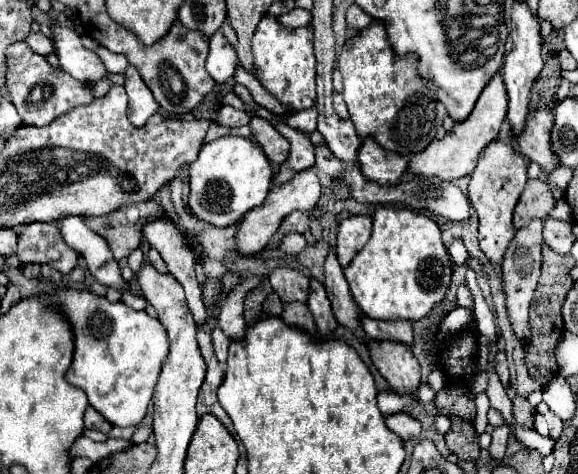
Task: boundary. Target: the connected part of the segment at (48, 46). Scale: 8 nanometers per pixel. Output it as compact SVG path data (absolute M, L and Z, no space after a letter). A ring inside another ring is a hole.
M32 32L32 34L26 38L26 44L28 44L36 54L40 54L40 56L48 56L48 54L54 52L54 42L48 40L42 32L38 32L38 34Z

